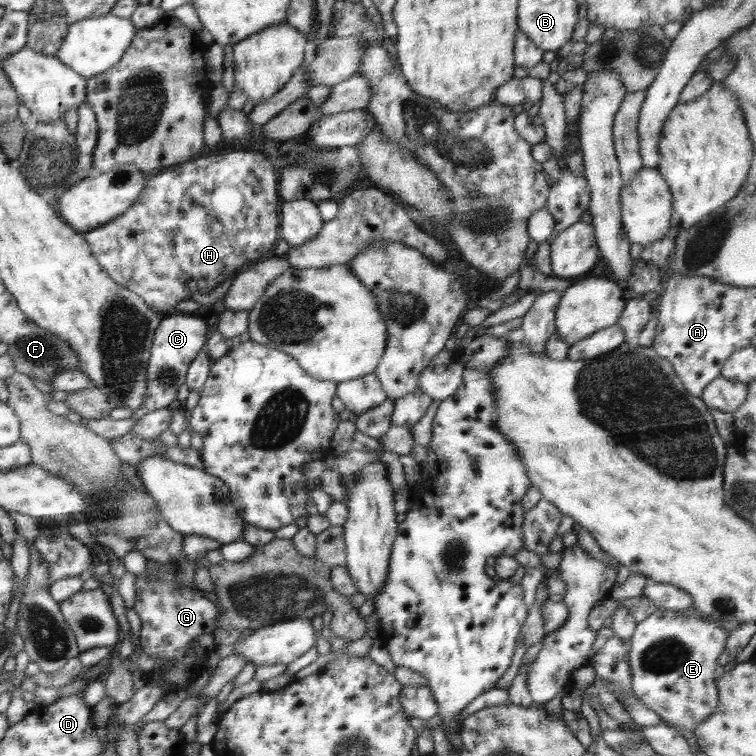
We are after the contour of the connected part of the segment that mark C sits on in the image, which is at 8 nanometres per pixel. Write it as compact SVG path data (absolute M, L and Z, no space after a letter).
M198 314L172 315L164 317L159 322L149 353L148 367L146 367L148 391L144 393L142 407L132 413L132 418L140 419L149 412L166 409L177 403L178 390L185 383L190 363L205 348L209 333L206 322Z

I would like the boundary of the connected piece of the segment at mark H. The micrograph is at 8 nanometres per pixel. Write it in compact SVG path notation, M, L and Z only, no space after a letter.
M234 150L224 155L216 153L216 155L199 157L179 166L172 166L155 172L132 208L129 208L125 214L122 214L114 221L109 221L107 224L90 230L84 234L84 239L87 241L90 251L99 262L100 267L107 272L114 282L136 293L141 299L144 299L150 309L156 312L167 311L175 307L181 300L190 300L192 286L198 288L201 293L210 293L237 269L240 269L243 265L246 266L250 261L259 259L275 246L276 242L280 241L282 199L278 194L278 182L279 176L275 174L268 155L261 151Z

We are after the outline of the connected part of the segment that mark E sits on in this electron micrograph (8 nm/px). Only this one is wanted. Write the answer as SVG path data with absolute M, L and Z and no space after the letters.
M695 607L683 614L658 609L637 622L628 649L635 698L656 712L666 726L693 732L702 720L715 713L719 702L716 673L730 630L704 620Z

